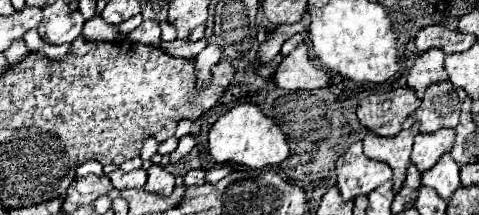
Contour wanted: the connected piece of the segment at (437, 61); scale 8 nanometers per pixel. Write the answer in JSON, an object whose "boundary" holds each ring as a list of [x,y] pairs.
{"boundary":[[[430,49],[424,55],[416,57],[408,75],[408,87],[414,89],[418,99],[422,99],[428,85],[446,79],[448,73],[444,71],[444,53],[440,49]]]}

